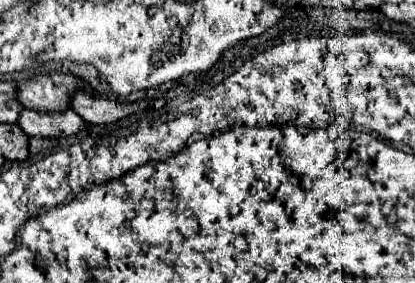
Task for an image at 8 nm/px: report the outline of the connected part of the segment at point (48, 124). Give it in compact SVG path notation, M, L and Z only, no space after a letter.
M24 109L20 113L18 125L28 137L70 137L86 127L86 121L74 113L72 109L62 113L38 113L32 109Z

